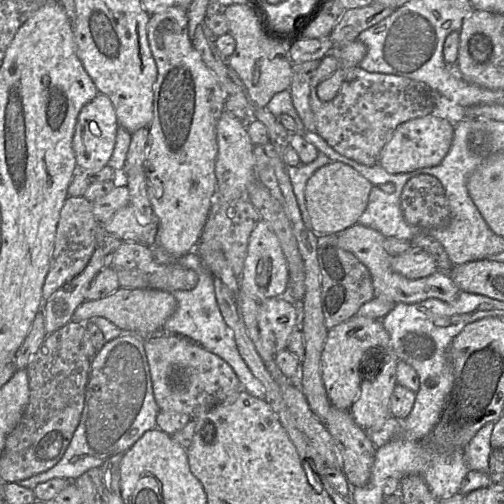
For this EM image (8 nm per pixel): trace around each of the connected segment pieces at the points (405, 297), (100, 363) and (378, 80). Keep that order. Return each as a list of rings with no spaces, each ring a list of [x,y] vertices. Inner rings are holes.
[[[356,223],[338,233],[337,236],[340,247],[354,254],[369,270],[374,288],[374,298],[385,299],[392,303],[407,304],[419,303],[429,298],[450,302],[460,292],[449,274],[442,271],[436,271],[427,277],[419,279],[408,279],[395,272],[391,264],[392,256],[384,249],[386,238],[375,229]]]
[[[122,334],[106,342],[91,358],[84,409],[63,457],[49,470],[17,484],[33,490],[37,484],[52,478],[75,481],[89,469],[101,467],[110,457],[125,453],[146,431],[157,428],[156,417],[159,411],[154,398],[144,339],[133,334]]]
[[[332,52],[329,53],[327,55],[325,55],[321,60],[320,60],[320,64],[318,66],[318,68],[316,69],[314,75],[311,78],[311,82],[310,82],[310,106],[311,106],[311,110],[313,112],[314,115],[314,119],[315,119],[315,131],[317,132],[317,134],[319,134],[326,142],[327,144],[333,148],[336,152],[338,152],[339,154],[350,158],[360,164],[366,165],[366,166],[373,166],[375,164],[379,163],[379,159],[380,159],[380,154],[381,151],[383,149],[383,147],[387,144],[387,142],[391,139],[393,132],[395,131],[395,129],[402,123],[409,121],[411,119],[415,119],[415,118],[419,118],[419,117],[423,117],[426,116],[428,114],[431,113],[439,113],[442,111],[442,108],[444,108],[444,106],[441,107],[441,109],[439,110],[438,107],[434,104],[433,102],[433,96],[431,97],[431,91],[428,89],[427,86],[425,86],[423,83],[420,83],[418,81],[403,77],[403,76],[397,76],[397,75],[393,75],[393,74],[384,74],[384,73],[370,73],[362,68],[360,68],[359,66],[353,67],[351,69],[349,69],[347,71],[347,74],[341,84],[340,89],[338,90],[337,95],[335,96],[334,99],[332,99],[331,101],[328,102],[323,102],[321,101],[318,96],[317,96],[317,86],[324,80],[326,80],[327,78],[329,78],[337,69],[339,68],[339,60],[338,57],[336,55],[336,52]]]

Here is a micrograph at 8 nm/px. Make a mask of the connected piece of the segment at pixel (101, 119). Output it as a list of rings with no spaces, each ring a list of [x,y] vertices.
[[[98,93],[81,109],[72,143],[78,171],[99,170],[108,165],[114,151],[118,127],[116,111],[106,95]]]

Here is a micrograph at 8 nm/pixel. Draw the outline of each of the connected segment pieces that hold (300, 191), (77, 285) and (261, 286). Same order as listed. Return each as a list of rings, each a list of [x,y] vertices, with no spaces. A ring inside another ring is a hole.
[[[319,152],[317,158],[311,163],[300,164],[296,167],[287,167],[293,191],[301,212],[302,220],[305,226],[309,229],[311,229],[311,220],[305,200],[306,184],[317,169],[327,165],[330,162],[331,160],[325,154]]]
[[[99,244],[86,268],[45,301],[40,311],[44,313],[47,335],[72,321],[75,310],[86,300],[90,284],[104,268],[104,259],[102,245]]]
[[[261,219],[251,232],[247,254],[240,277],[240,289],[254,300],[260,302],[267,298],[287,296],[289,289],[289,270],[280,242]]]

